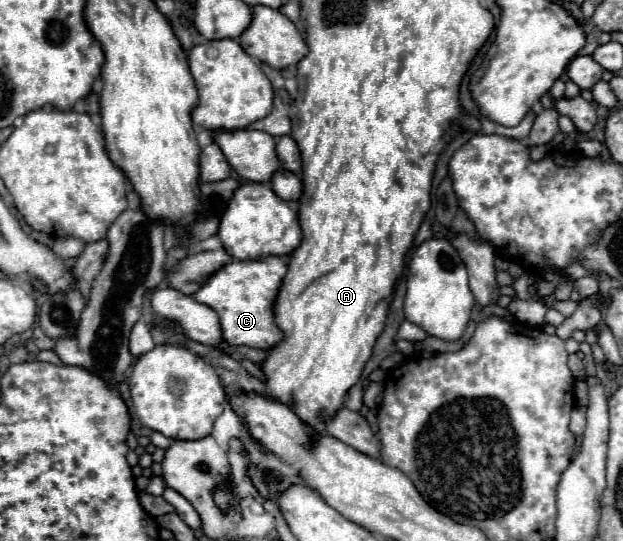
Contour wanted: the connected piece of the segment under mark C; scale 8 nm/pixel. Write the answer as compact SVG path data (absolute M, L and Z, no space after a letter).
M267 256L261 260L231 260L207 278L207 282L195 292L195 300L207 304L219 314L223 340L235 346L269 350L283 338L281 330L273 322L273 302L285 272L287 264L279 256Z

